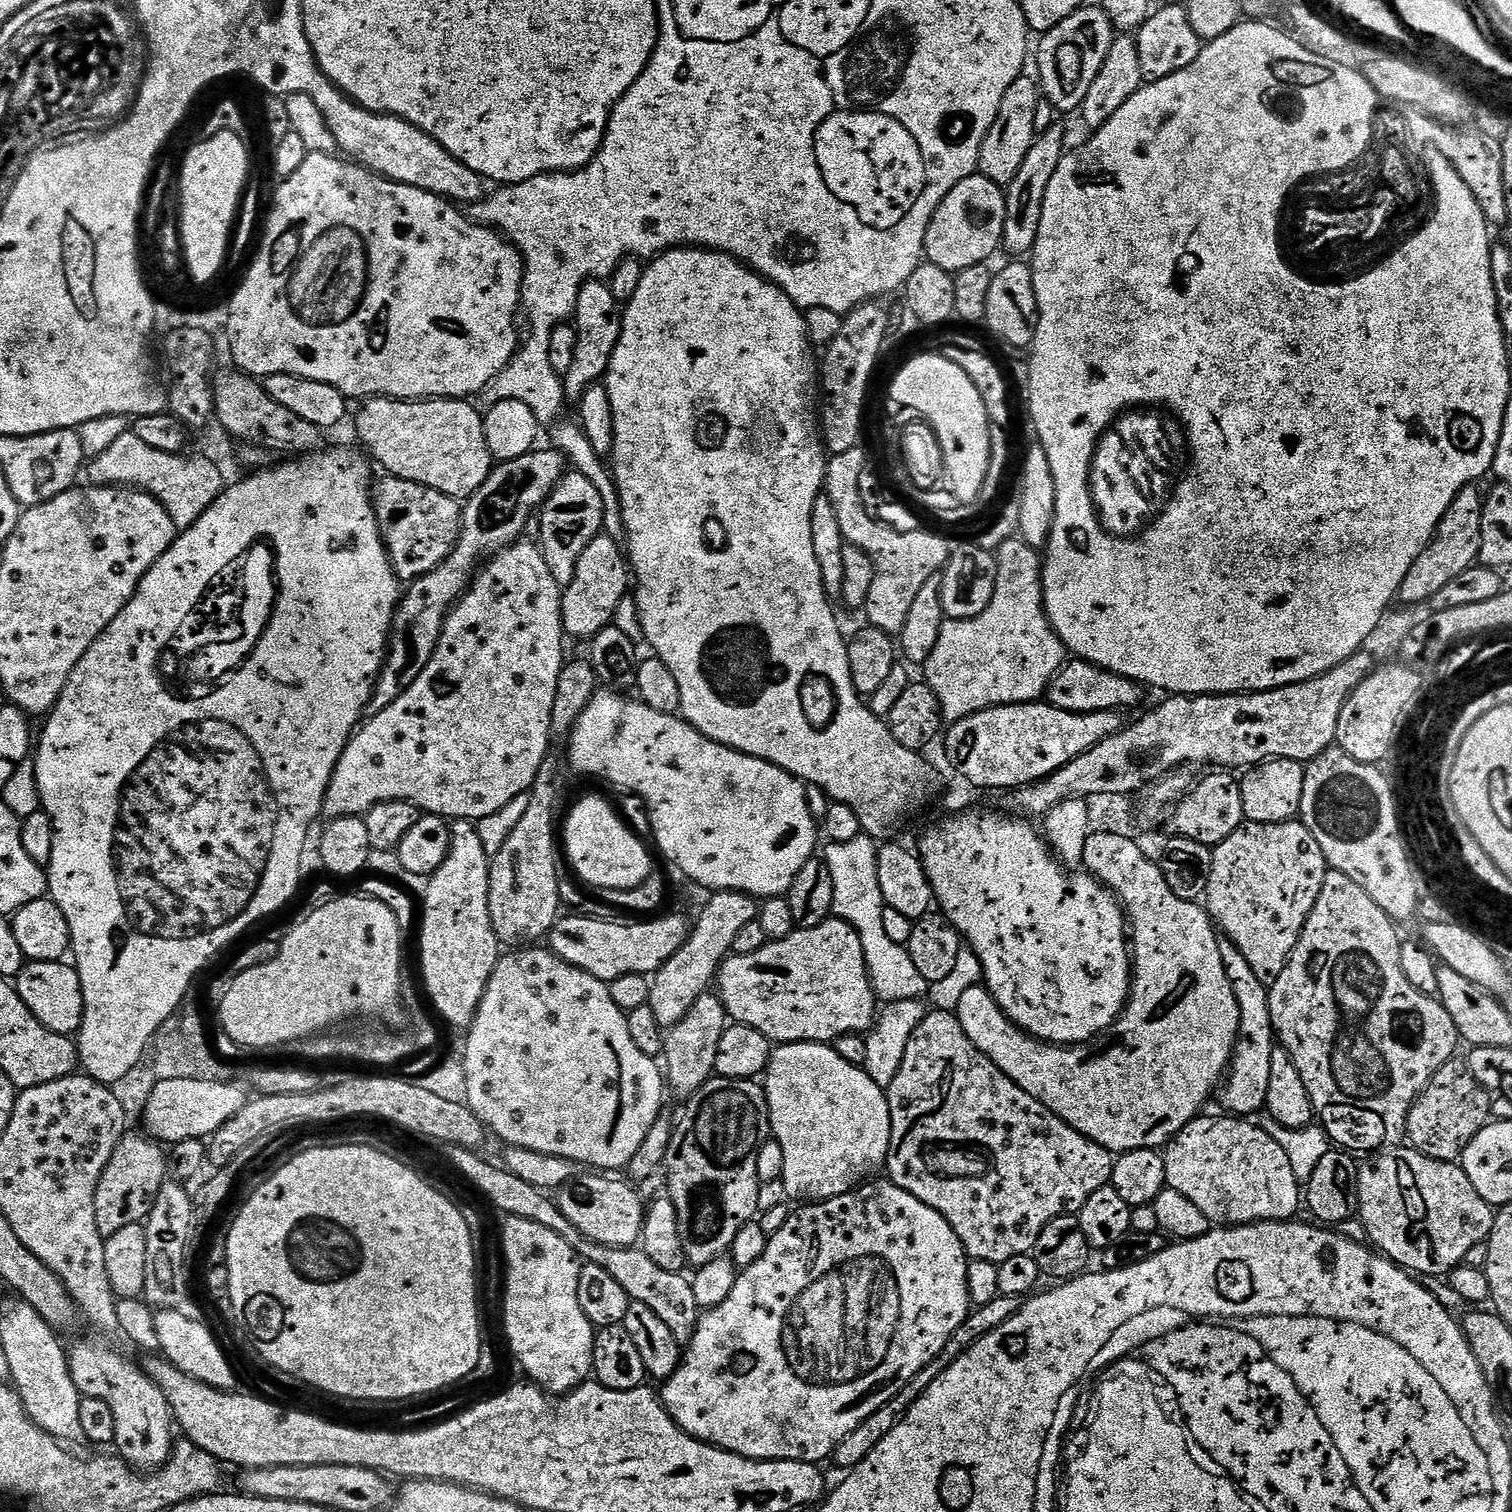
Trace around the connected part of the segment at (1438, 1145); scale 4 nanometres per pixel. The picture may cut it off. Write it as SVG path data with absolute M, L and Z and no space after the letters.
M1453 1058L1438 1069L1412 1104L1408 1115L1406 1140L1411 1147L1435 1160L1456 1162L1470 1142L1490 1122L1492 1100L1488 1091L1474 1078L1463 1059Z

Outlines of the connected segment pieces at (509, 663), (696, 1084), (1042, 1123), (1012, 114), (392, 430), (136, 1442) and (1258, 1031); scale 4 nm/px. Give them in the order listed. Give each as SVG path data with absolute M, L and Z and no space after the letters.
M517 542L512 547L492 557L479 569L478 575L472 582L472 587L464 593L459 604L448 615L448 621L444 624L444 633L430 658L430 662L418 674L418 678L409 688L401 692L399 698L382 714L372 716L369 724L365 723L349 740L340 755L340 761L332 775L332 781L328 787L328 793L324 799L323 815L329 821L337 820L343 816L363 817L374 806L405 800L420 808L421 813L430 816L443 816L449 822L458 820L480 821L494 810L502 810L510 798L518 798L525 795L531 789L544 759L550 755L548 744L553 743L552 715L554 714L554 696L558 694L558 680L566 663L564 656L564 619L562 618L562 602L564 594L562 585L554 580L554 574L550 572L550 566L546 564L543 551L535 543L524 544Z
M707 992L696 999L682 1022L667 1031L662 1056L666 1080L671 1091L673 1089L678 1095L684 1096L683 1098L690 1098L713 1077L718 1045L727 1027L728 1015L719 995Z
M932 1010L927 1013L904 1049L901 1066L896 1070L894 1086L887 1089L886 1095L892 1119L892 1137L886 1165L887 1179L902 1190L914 1194L914 1198L926 1202L926 1206L938 1210L938 1214L942 1214L942 1218L950 1222L954 1234L958 1234L958 1238L964 1243L965 1252L973 1260L985 1260L998 1266L1006 1262L1006 1258L1029 1255L1032 1247L1038 1242L1038 1234L1046 1230L1051 1220L1059 1216L1079 1214L1082 1206L1086 1206L1090 1194L1094 1194L1094 1190L1109 1187L1114 1163L1113 1153L1107 1152L1102 1146L1075 1132L1061 1116L1054 1114L1042 1102L1038 1102L1038 1098L1026 1094L1022 1086L1015 1084L989 1056L982 1054L982 1050L978 1050L974 1042L970 1042L970 1038L966 1038L966 1030L962 1030L955 1011Z
M1025 74L1010 82L1010 90L1006 90L1006 98L1002 98L998 118L994 118L994 126L990 126L990 134L986 134L982 142L979 175L990 178L1001 186L1007 186L1016 177L1018 170L1022 170L1022 162L1026 162L1026 154L1030 154L1030 146L1038 135L1034 126L1034 114L1038 114L1042 89L1030 76Z
M373 396L363 404L356 432L368 446L371 459L380 463L387 475L442 490L442 494L464 502L491 474L494 457L486 442L484 417L481 409L472 405L475 403L467 399L391 400L389 396Z
M84 1340L74 1345L70 1348L68 1365L81 1397L98 1398L114 1410L115 1447L122 1459L136 1470L163 1468L174 1451L174 1417L166 1394L162 1394L147 1371L104 1340Z
M1221 939L1220 949L1230 986L1234 990L1234 998L1240 1007L1240 1035L1236 1037L1236 1051L1232 1054L1222 1093L1224 1092L1224 1104L1229 1108L1225 1109L1229 1113L1248 1118L1253 1115L1251 1112L1256 1112L1259 1108L1261 1111L1266 1105L1266 1090L1270 1090L1270 1058L1272 1051L1278 1046L1270 1018L1269 985L1258 982L1258 974L1250 970L1250 962L1242 958L1231 940Z

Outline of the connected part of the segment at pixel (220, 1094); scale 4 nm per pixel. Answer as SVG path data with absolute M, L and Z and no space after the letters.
M172 1076L168 1080L160 1080L152 1088L148 1096L148 1105L144 1108L144 1127L152 1140L161 1145L180 1144L183 1140L200 1140L211 1138L223 1124L230 1122L238 1110L248 1103L250 1096L238 1085L228 1080L202 1081Z

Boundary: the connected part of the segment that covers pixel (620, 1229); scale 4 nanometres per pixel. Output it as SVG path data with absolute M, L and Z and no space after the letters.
M588 1174L592 1176L577 1175L575 1180L568 1181L558 1192L558 1203L562 1214L580 1233L599 1244L614 1246L615 1248L631 1248L641 1239L644 1230L646 1204L640 1201L640 1196L631 1183L623 1179L611 1180L608 1174Z

